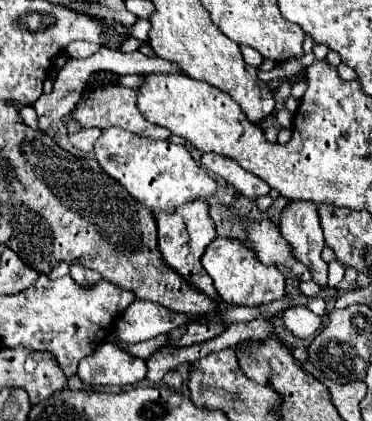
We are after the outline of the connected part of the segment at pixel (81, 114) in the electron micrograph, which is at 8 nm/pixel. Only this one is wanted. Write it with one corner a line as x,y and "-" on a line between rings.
91,85
87,87
87,91
83,91
81,99
77,101
75,109
69,113
69,119
77,121
81,129
89,129
89,127
99,127
99,129
107,129
107,127
123,127
135,135
141,135
141,137
153,137
153,139
167,139
171,133
165,129
165,127
159,127
159,125
153,125
149,123
139,107
137,107
137,91
135,89
129,89
129,87
123,87
123,85

